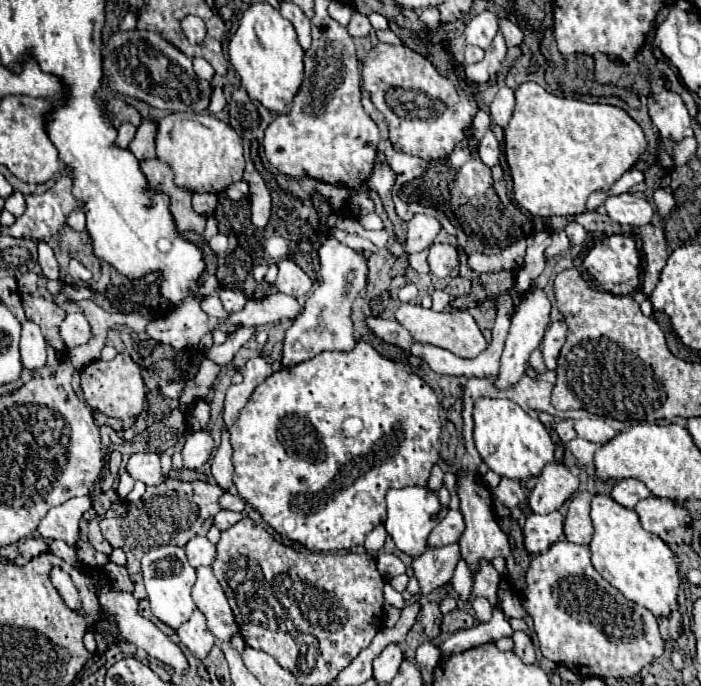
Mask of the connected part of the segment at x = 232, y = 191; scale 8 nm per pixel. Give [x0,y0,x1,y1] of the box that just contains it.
[226,179,248,201]

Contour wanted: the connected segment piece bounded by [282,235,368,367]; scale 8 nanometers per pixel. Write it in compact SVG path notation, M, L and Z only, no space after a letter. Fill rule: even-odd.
M332 235L318 247L316 253L320 261L320 285L306 297L304 309L296 315L292 325L286 329L282 367L298 365L302 361L316 357L322 351L352 351L356 345L354 323L350 315L352 315L354 299L360 295L360 291L366 285L368 261L362 251L350 249L348 245L340 243Z

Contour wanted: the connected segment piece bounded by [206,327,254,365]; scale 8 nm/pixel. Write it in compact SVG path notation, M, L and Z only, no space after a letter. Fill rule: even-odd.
M250 327L250 329L238 329L238 331L232 333L222 345L212 345L212 347L208 349L206 357L212 359L212 361L218 363L218 365L228 365L228 363L232 363L232 357L236 355L236 351L252 337L252 333L254 333L252 327Z

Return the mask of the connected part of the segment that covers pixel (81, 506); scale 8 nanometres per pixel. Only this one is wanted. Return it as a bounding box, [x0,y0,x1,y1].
[38,497,92,547]

